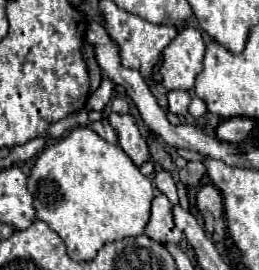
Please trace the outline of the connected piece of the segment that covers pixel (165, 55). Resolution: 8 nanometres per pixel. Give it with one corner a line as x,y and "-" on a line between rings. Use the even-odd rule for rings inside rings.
182,28
162,52
162,78
168,90
190,90
202,70
204,42
196,28

